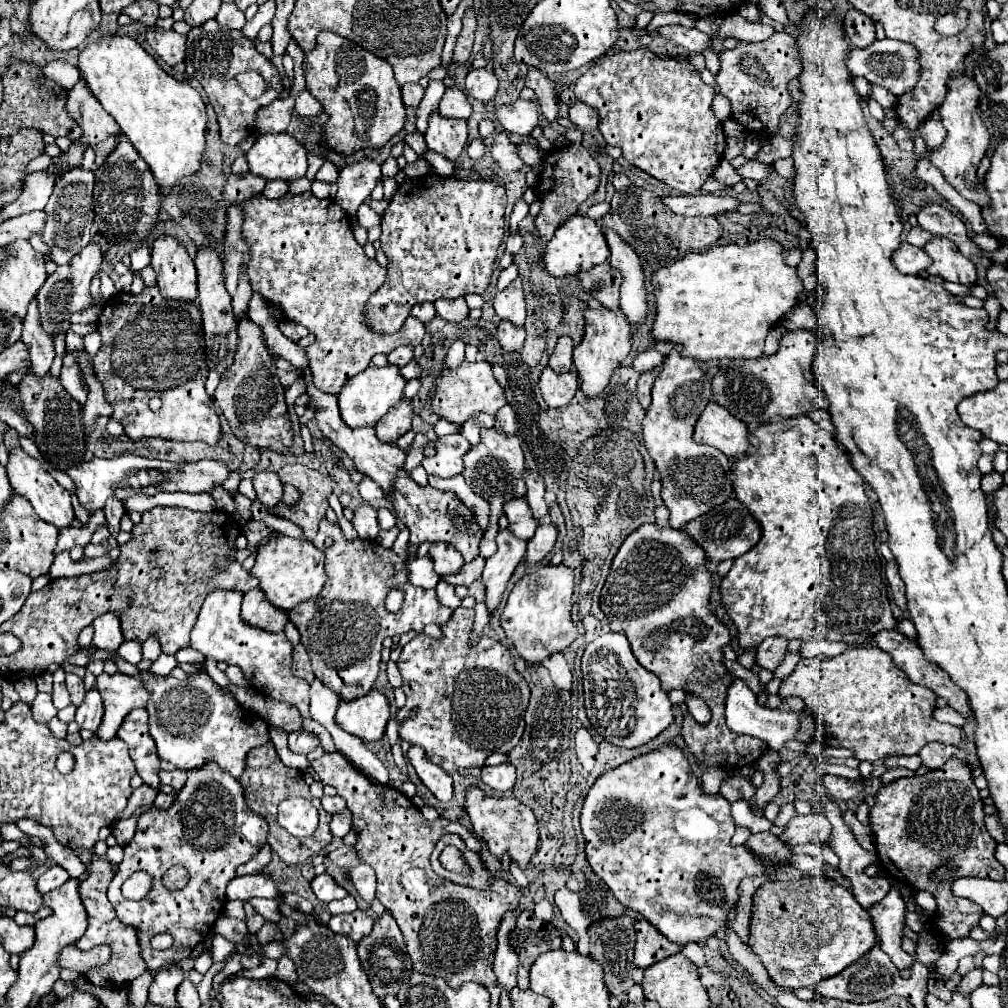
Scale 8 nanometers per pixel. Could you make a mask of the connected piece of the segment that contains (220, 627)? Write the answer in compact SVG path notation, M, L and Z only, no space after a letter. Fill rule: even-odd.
M214 589L206 595L198 621L192 629L190 635L190 647L200 651L204 657L212 657L216 661L226 661L228 665L238 665L244 673L246 679L250 679L250 685L276 701L286 701L292 707L296 707L302 715L302 729L316 733L320 737L324 753L336 753L334 741L330 733L316 723L310 713L308 713L308 703L310 703L310 685L304 679L298 679L292 675L292 643L286 639L284 633L268 633L258 627L246 625L240 619L240 603L242 603L242 593L238 591L226 591L226 589Z

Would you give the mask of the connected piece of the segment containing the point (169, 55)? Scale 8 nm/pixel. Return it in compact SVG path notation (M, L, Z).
M150 27L146 39L148 39L150 47L160 55L160 59L164 63L168 63L170 67L184 61L184 55L186 55L186 37L184 35L172 31L172 29L164 31L164 29Z

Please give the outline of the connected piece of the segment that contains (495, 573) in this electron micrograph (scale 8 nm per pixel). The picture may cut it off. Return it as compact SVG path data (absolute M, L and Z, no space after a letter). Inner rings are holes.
M508 529L498 533L496 543L498 551L490 559L486 559L486 569L482 573L482 583L486 587L484 603L488 607L488 613L494 613L500 605L508 579L526 553L526 541L514 537Z

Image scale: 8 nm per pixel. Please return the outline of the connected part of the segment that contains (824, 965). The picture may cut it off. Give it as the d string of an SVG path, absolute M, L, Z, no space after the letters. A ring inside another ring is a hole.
M808 875L794 881L768 881L752 897L750 939L748 945L760 957L770 979L786 989L816 987L818 981L838 975L854 959L862 957L876 943L870 915L858 905L852 891L832 879Z

